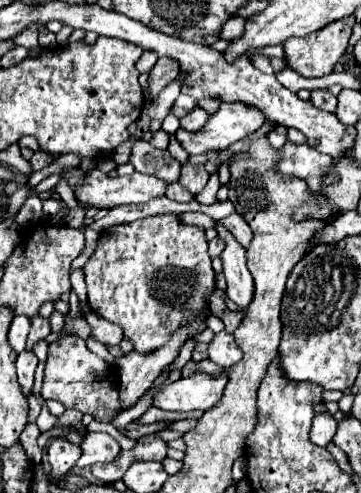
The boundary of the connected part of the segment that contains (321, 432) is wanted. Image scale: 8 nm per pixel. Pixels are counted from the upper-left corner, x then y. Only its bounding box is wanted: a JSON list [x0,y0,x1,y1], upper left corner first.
[311,412,337,446]

